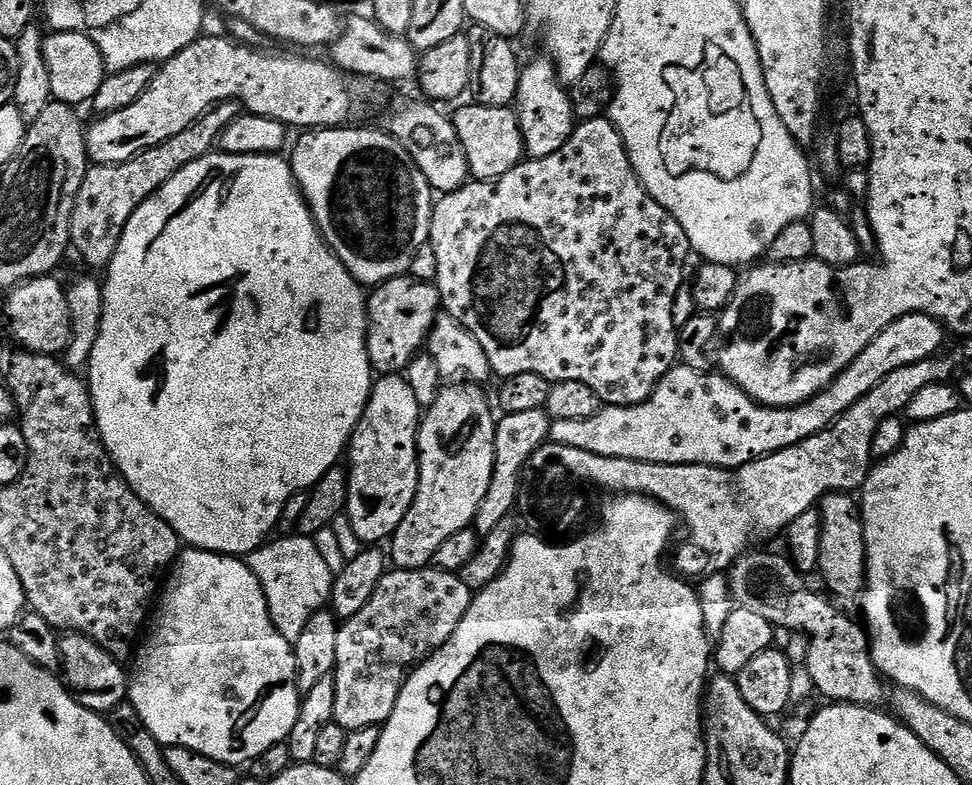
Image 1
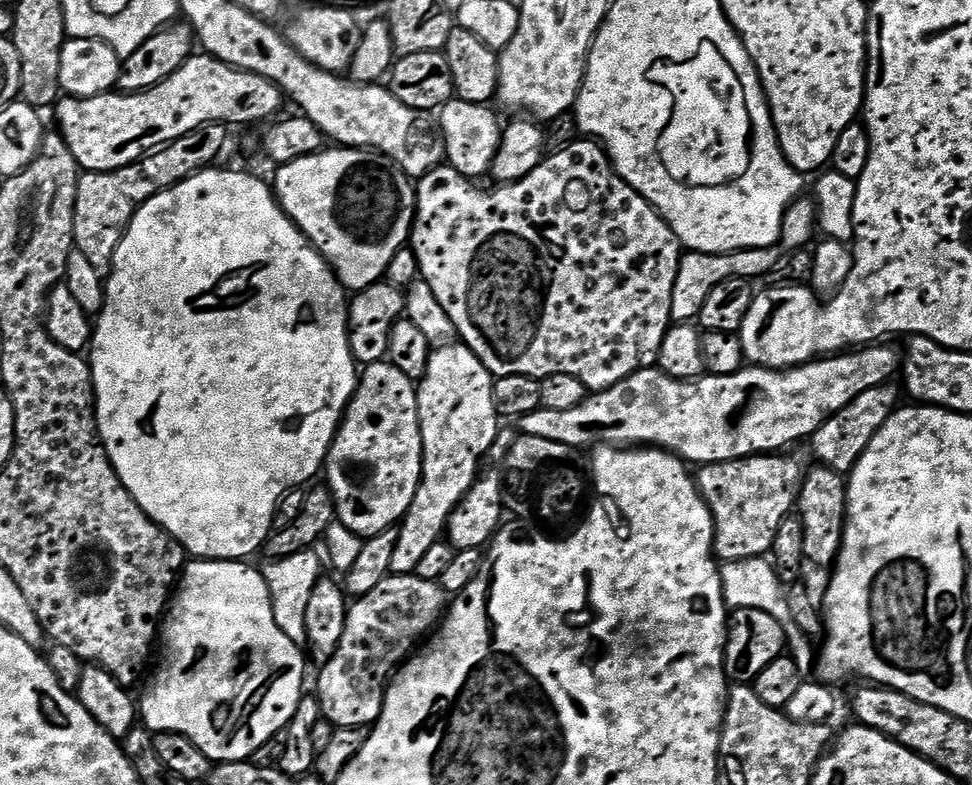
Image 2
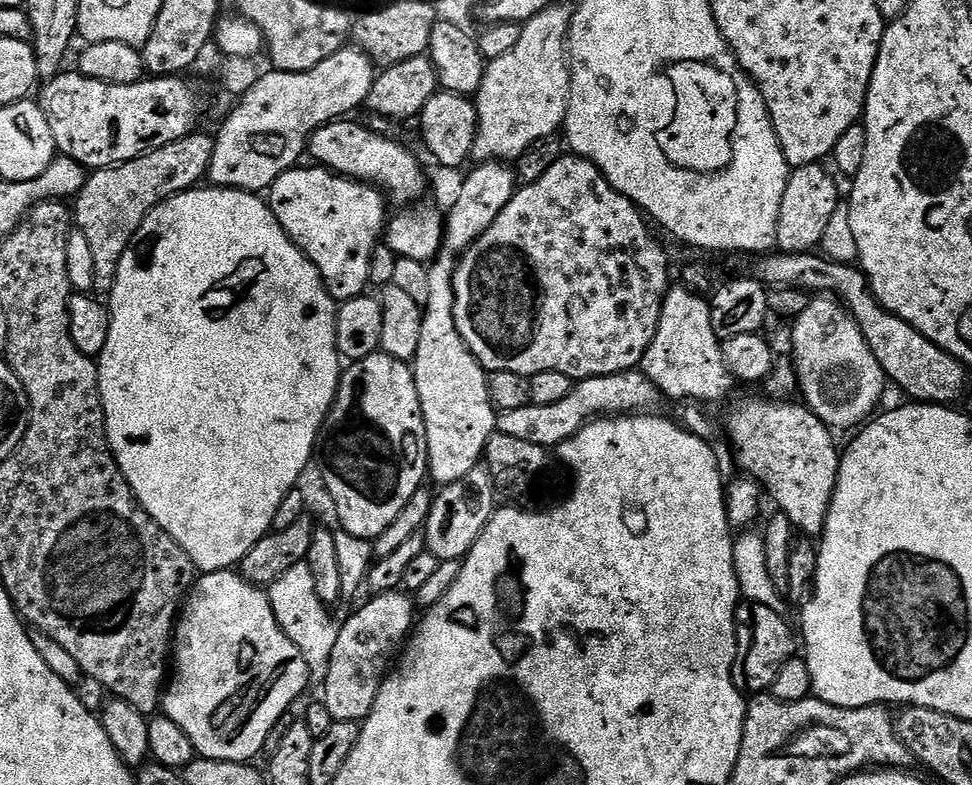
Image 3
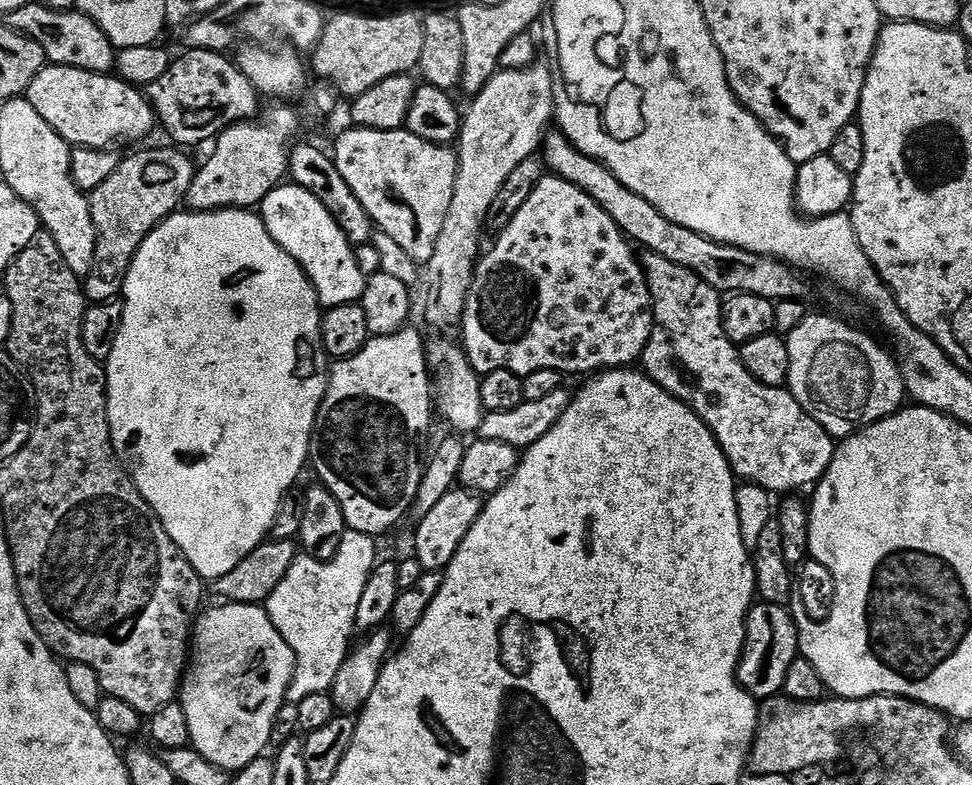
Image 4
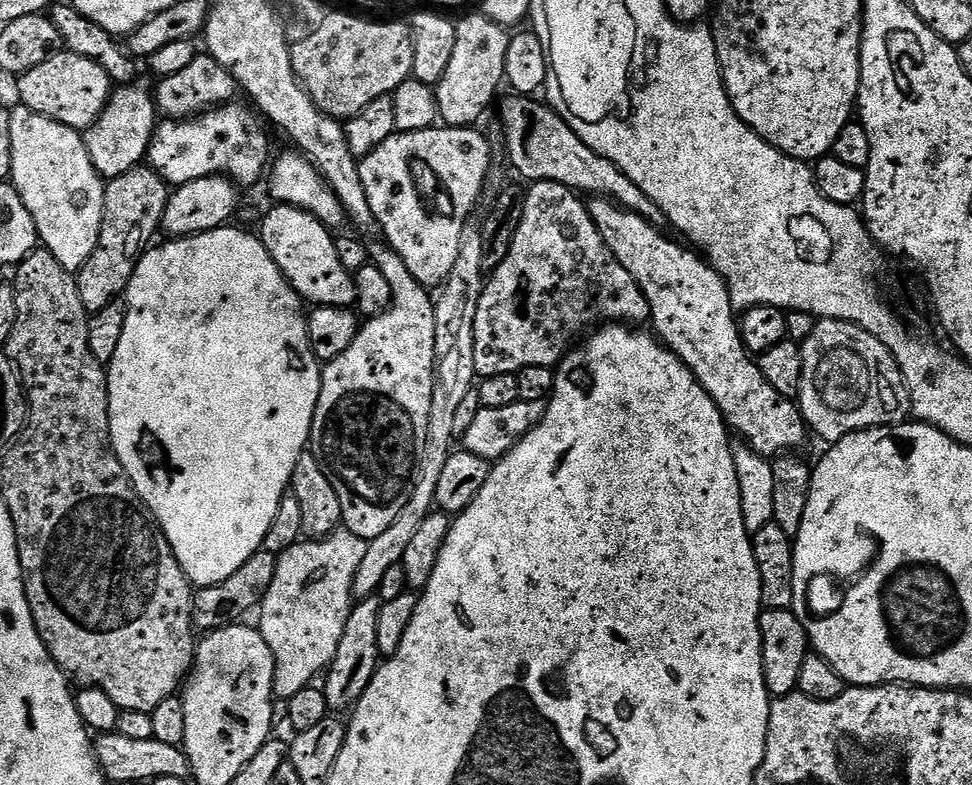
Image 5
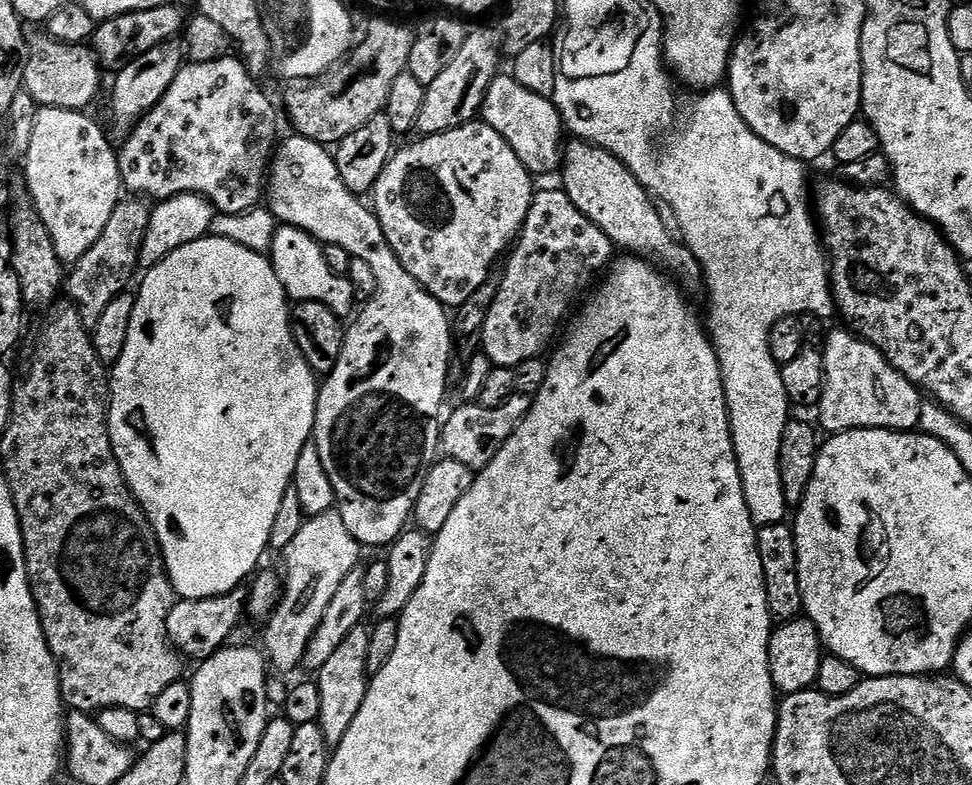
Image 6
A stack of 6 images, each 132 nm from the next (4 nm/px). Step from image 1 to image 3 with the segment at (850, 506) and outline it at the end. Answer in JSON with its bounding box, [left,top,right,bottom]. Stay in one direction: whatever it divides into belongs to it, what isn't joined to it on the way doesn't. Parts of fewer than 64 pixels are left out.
[728,400,841,538]

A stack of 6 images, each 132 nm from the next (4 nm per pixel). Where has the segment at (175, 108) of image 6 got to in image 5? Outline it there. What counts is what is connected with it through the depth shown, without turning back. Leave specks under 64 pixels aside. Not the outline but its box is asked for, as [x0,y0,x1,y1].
[147,103,270,189]

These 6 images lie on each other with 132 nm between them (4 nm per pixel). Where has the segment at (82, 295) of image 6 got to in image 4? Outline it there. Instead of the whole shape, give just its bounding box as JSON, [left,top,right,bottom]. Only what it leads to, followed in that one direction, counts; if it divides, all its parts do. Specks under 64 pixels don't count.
[82,146,197,305]

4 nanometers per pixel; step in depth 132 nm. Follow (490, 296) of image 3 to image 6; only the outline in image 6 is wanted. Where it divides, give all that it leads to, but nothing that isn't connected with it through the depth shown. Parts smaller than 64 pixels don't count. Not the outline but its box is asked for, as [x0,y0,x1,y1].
[480,187,613,368]

